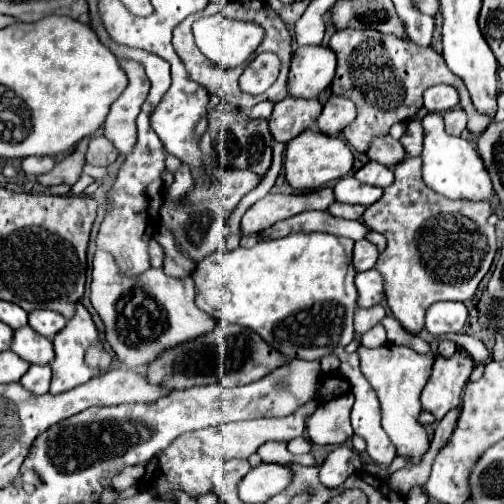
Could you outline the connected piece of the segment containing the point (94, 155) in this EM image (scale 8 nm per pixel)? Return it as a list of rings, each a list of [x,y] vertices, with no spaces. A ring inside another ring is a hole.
[[[92,136],[88,152],[86,152],[86,162],[92,166],[110,166],[112,162],[116,162],[118,158],[118,150],[114,148],[114,144],[104,138],[104,136]]]

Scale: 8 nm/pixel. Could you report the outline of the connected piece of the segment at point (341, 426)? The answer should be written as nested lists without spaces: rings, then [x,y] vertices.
[[[350,392],[322,402],[318,410],[306,420],[306,430],[312,444],[344,444],[354,434],[350,426],[352,404],[354,398]]]

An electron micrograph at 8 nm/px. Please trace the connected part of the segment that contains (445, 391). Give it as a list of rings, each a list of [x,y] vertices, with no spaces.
[[[456,352],[452,358],[436,358],[432,376],[422,390],[422,408],[438,420],[462,402],[462,388],[474,370],[474,360],[466,352]]]

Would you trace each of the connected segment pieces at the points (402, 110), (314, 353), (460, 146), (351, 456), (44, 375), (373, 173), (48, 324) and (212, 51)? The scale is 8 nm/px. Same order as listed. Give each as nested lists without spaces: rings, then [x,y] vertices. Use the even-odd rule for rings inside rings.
[[[338,30],[330,40],[330,48],[338,58],[336,76],[330,84],[330,90],[332,94],[350,98],[356,104],[356,120],[348,124],[342,134],[358,152],[366,152],[368,142],[376,134],[388,134],[392,124],[412,118],[422,106],[424,90],[434,84],[450,84],[458,90],[460,106],[468,114],[468,130],[472,134],[480,136],[490,124],[490,118],[476,114],[466,86],[448,70],[444,58],[432,48],[416,50],[412,42],[392,34],[380,34],[376,30]]]
[[[312,232],[312,234],[290,234],[284,238],[276,238],[276,240],[266,240],[262,238],[254,248],[236,248],[226,252],[224,248],[216,250],[214,254],[206,256],[204,260],[200,260],[196,264],[196,270],[192,272],[192,280],[196,284],[196,306],[200,310],[204,310],[206,314],[210,314],[216,320],[224,320],[228,324],[238,324],[244,328],[254,330],[258,336],[264,338],[264,342],[268,342],[274,350],[280,350],[282,354],[290,356],[290,358],[302,358],[302,360],[320,360],[326,354],[336,354],[336,352],[344,352],[344,348],[352,342],[354,338],[354,328],[352,328],[352,316],[354,316],[354,308],[356,308],[356,286],[354,286],[354,276],[356,270],[352,266],[354,241],[348,238],[332,236],[332,234],[322,234],[322,232]]]
[[[430,112],[422,118],[424,128],[424,150],[422,150],[422,176],[424,184],[432,188],[434,192],[446,196],[446,198],[468,198],[468,200],[490,200],[494,194],[490,176],[486,172],[486,166],[482,164],[482,158],[478,156],[476,148],[460,138],[450,136],[444,130],[442,114]]]
[[[340,446],[334,452],[328,454],[326,462],[320,468],[320,484],[326,488],[336,488],[340,486],[350,474],[358,472],[362,468],[360,456],[356,450],[348,448],[348,446]]]
[[[30,366],[30,370],[20,378],[20,384],[32,394],[46,394],[50,388],[50,366]]]
[[[368,162],[364,164],[360,170],[354,172],[354,178],[362,184],[370,184],[370,186],[380,186],[380,188],[386,188],[394,182],[394,174],[390,168],[386,166],[380,166],[376,162]]]
[[[36,310],[28,314],[28,324],[40,332],[46,338],[54,338],[64,326],[66,326],[66,318],[62,314],[56,312],[48,312],[48,310]]]
[[[214,14],[214,16],[198,18],[194,22],[194,38],[196,38],[196,46],[206,58],[222,66],[224,70],[230,70],[242,66],[256,52],[256,48],[264,40],[264,28],[252,20],[234,20],[224,14]]]

